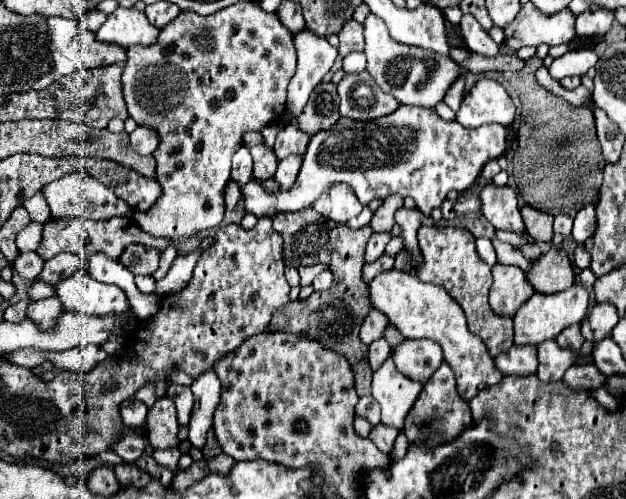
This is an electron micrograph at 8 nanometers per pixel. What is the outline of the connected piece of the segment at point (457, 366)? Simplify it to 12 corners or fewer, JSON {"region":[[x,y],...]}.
{"region":[[396,268],[370,302],[406,338],[432,338],[472,400],[502,380],[464,310]]}

